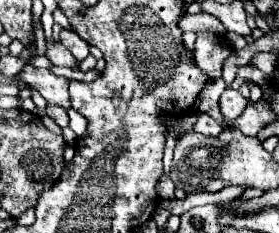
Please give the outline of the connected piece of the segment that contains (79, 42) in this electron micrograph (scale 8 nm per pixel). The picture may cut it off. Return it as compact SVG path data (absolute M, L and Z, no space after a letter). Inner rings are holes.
M61 30L61 44L77 58L77 60L83 60L83 58L87 58L89 56L89 44L83 40L83 38L79 38L73 30Z

